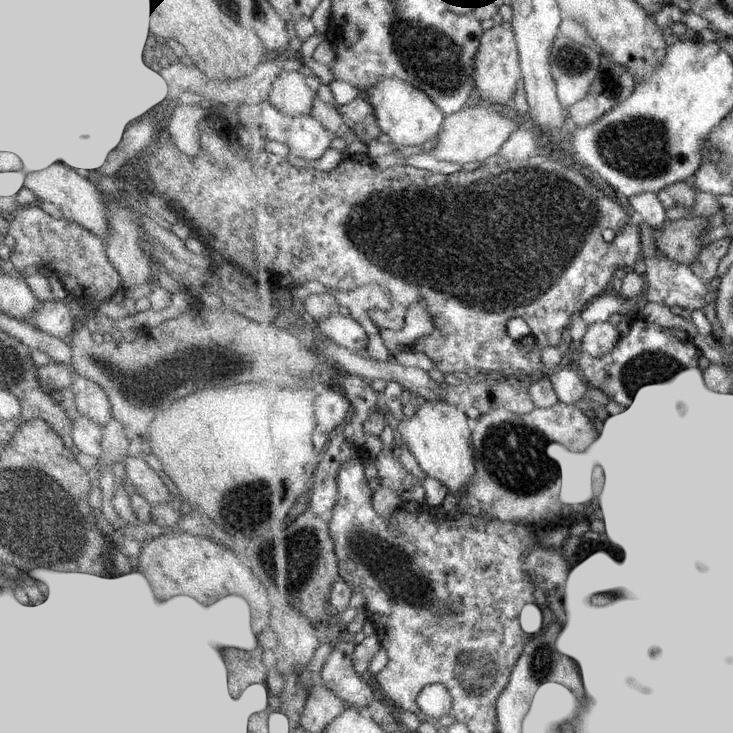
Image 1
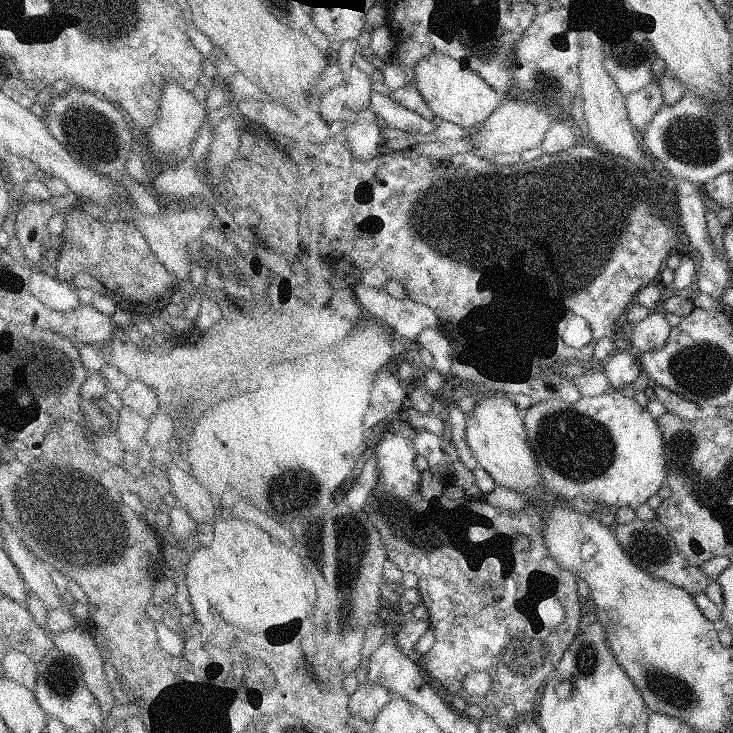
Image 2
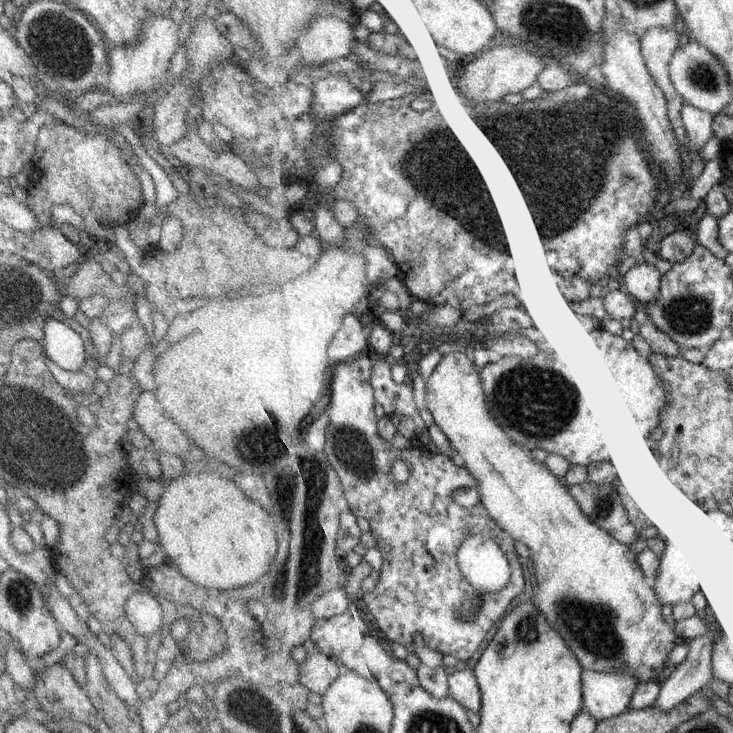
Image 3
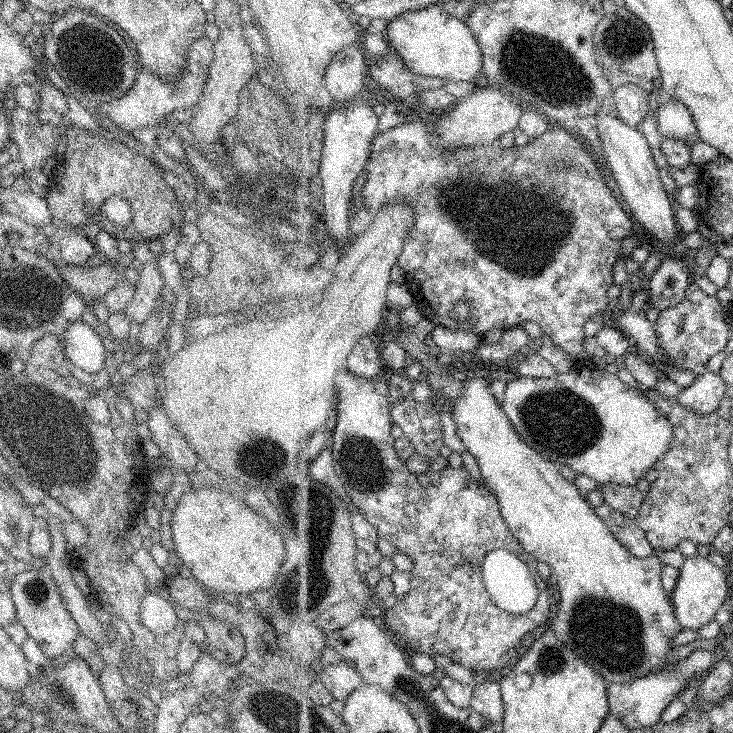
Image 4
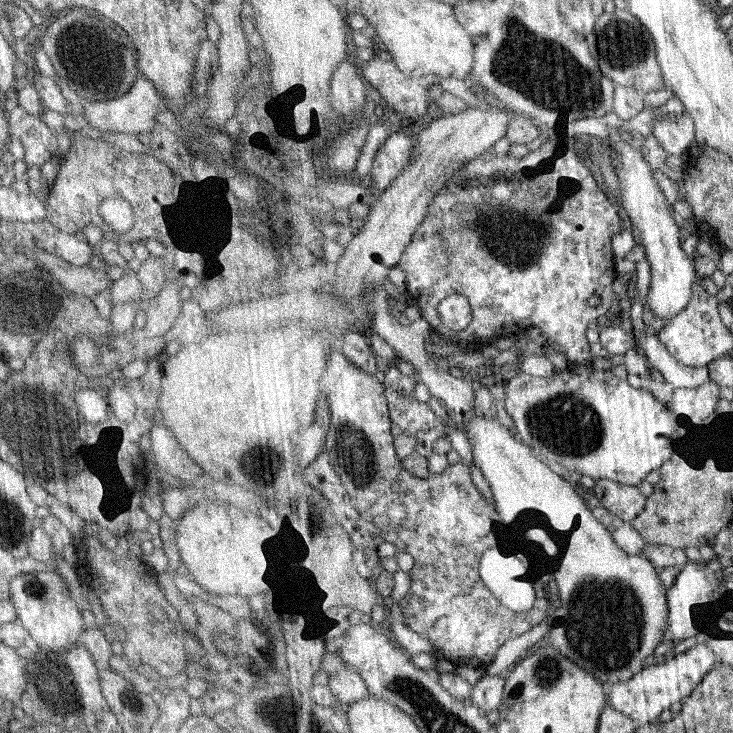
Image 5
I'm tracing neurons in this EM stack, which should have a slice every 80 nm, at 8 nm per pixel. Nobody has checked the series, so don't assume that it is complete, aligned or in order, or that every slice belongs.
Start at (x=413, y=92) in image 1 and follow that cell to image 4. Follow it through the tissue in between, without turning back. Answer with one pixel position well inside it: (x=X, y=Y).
(x=431, y=43)

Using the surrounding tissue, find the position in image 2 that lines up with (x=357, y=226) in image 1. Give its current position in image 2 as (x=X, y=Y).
(x=410, y=210)

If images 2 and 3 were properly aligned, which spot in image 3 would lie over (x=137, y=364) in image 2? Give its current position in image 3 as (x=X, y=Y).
(x=108, y=292)

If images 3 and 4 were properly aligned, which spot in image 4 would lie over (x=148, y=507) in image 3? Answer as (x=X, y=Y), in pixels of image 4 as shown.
(x=160, y=511)

